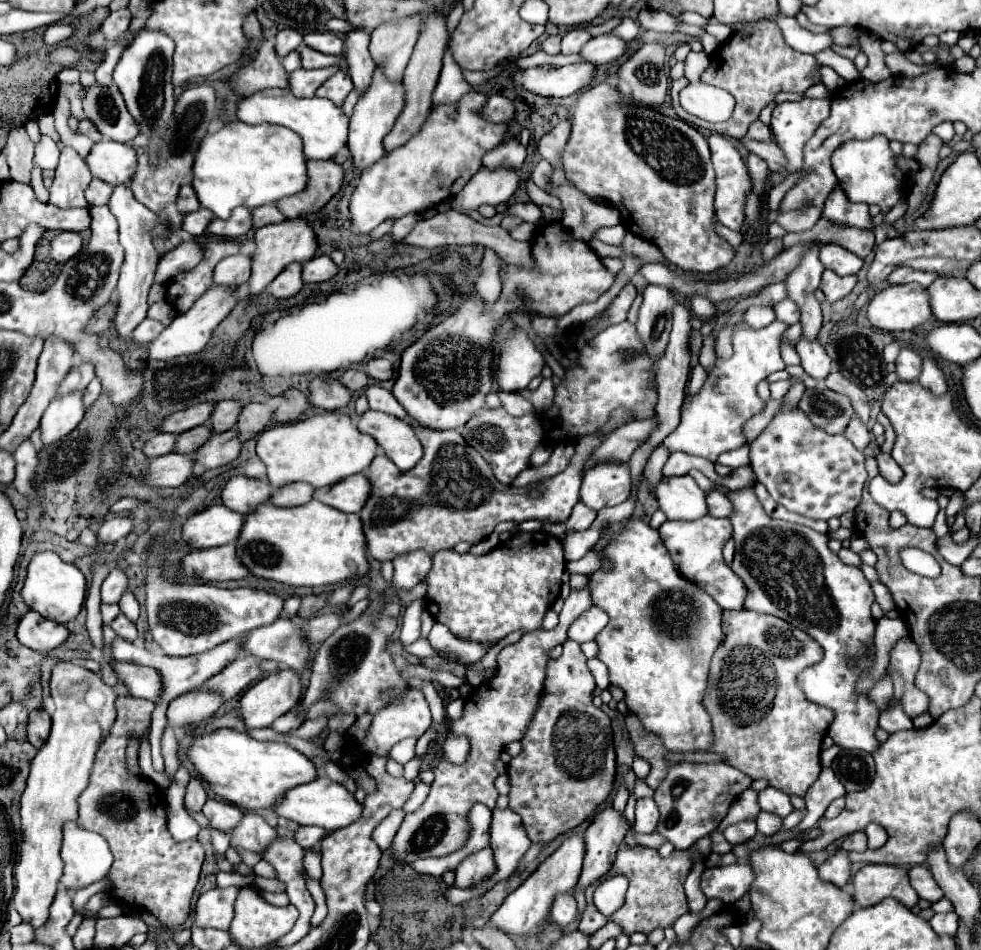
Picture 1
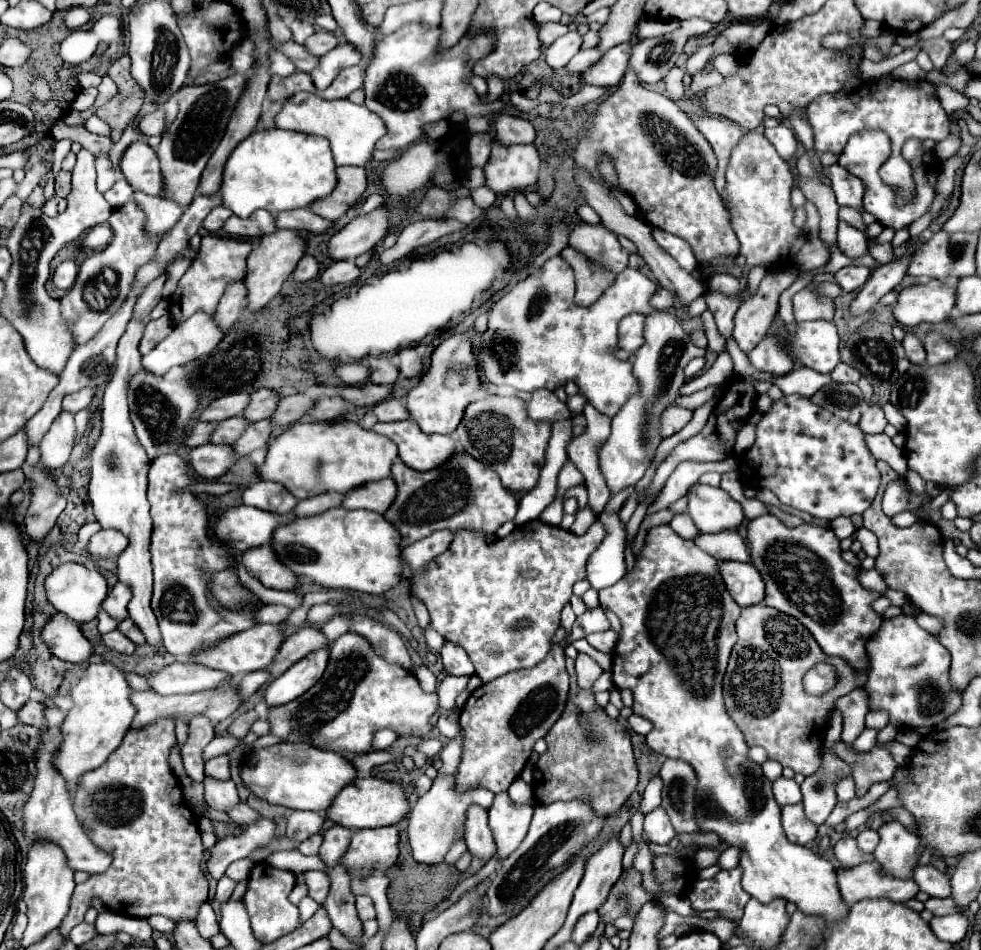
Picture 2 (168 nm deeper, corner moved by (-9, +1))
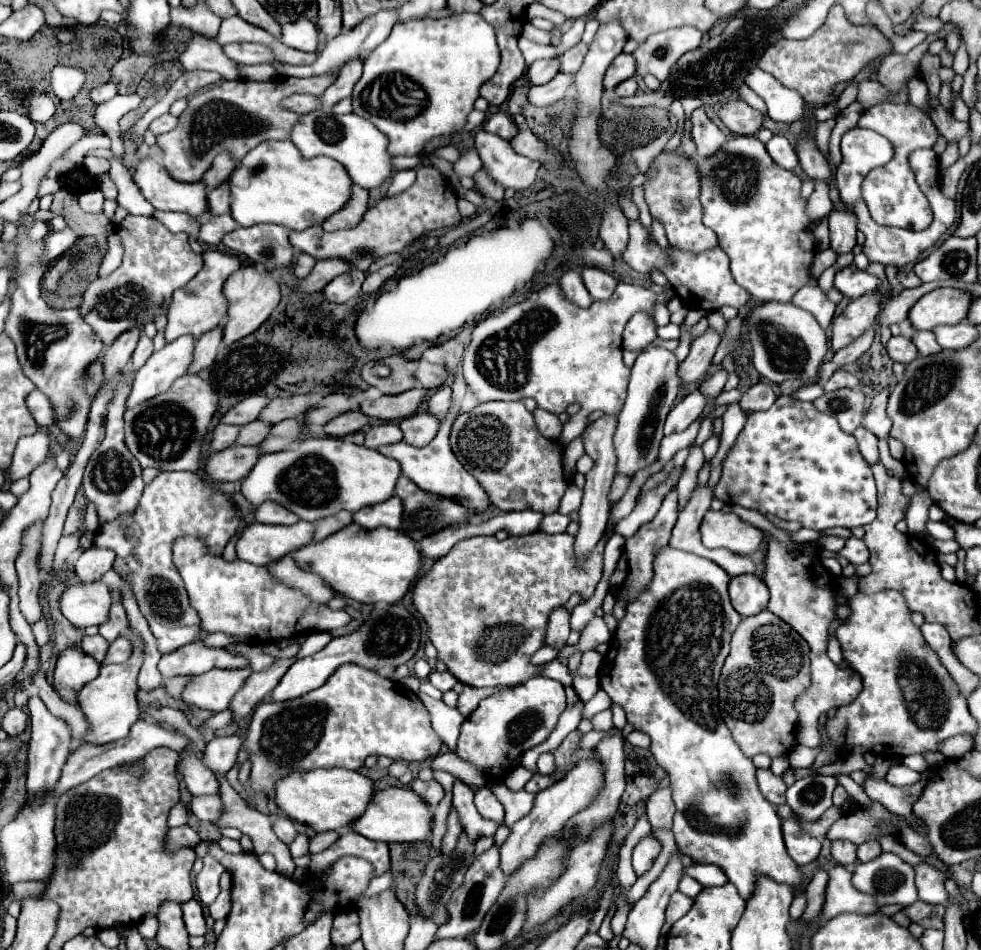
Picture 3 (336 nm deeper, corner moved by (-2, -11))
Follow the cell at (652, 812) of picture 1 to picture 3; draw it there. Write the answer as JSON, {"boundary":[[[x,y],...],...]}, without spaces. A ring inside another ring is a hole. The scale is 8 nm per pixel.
{"boundary":[[[652,834],[642,838],[640,844],[636,844],[636,848],[632,852],[632,868],[636,870],[636,876],[642,876],[652,868],[656,856],[660,854],[660,848],[662,848],[662,844]]]}

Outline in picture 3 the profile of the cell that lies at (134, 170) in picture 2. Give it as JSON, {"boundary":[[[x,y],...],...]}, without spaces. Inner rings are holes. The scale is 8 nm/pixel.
{"boundary":[[[144,158],[134,174],[144,198],[164,212],[184,212],[200,218],[208,214],[208,188],[204,182],[176,182],[154,158]]]}

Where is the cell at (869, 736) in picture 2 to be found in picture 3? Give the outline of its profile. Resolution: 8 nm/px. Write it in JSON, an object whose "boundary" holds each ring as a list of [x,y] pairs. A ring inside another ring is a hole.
{"boundary":[[[806,776],[796,780],[786,790],[786,802],[792,806],[794,814],[806,822],[816,822],[824,810],[832,806],[832,792],[836,788],[834,776]]]}

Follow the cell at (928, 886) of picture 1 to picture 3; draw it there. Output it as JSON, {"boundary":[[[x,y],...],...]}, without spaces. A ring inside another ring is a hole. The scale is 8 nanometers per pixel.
{"boundary":[[[928,862],[916,864],[914,870],[916,870],[918,898],[928,904],[944,904],[948,898],[948,894],[944,890],[946,874]]]}

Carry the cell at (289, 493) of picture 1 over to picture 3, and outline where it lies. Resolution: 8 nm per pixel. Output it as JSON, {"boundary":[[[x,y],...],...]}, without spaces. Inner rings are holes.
{"boundary":[[[342,510],[342,512],[338,512],[338,514],[330,516],[330,518],[324,518],[324,520],[316,522],[316,534],[314,534],[314,538],[316,540],[324,540],[324,538],[332,536],[334,532],[342,530],[348,524],[352,524],[352,512]]]}

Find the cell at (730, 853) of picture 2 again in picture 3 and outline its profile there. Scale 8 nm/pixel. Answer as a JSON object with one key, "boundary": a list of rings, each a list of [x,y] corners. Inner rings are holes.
{"boundary":[[[692,864],[684,870],[684,874],[698,880],[702,886],[724,886],[728,882],[726,874],[714,864]]]}

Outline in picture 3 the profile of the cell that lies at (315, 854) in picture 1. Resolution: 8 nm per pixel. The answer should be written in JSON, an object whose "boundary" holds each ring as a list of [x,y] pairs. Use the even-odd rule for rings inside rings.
{"boundary":[[[298,834],[298,836],[288,844],[288,848],[290,848],[290,854],[292,854],[294,858],[308,854],[308,836],[306,836],[306,834]]]}

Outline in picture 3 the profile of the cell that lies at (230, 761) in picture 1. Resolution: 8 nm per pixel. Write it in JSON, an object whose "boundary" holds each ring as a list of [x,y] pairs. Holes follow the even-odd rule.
{"boundary":[[[332,768],[296,772],[276,782],[276,802],[294,820],[310,826],[314,832],[352,828],[352,824],[364,814],[364,808],[374,796],[374,782],[360,772]]]}

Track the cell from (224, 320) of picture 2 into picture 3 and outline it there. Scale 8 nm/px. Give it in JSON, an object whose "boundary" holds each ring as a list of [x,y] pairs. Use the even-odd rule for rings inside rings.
{"boundary":[[[214,328],[214,330],[210,330],[208,334],[200,336],[200,338],[196,340],[194,360],[192,360],[192,364],[190,364],[190,368],[188,368],[186,374],[198,374],[200,370],[208,368],[208,366],[214,362],[220,344],[222,344],[222,330],[220,330],[220,328]]]}

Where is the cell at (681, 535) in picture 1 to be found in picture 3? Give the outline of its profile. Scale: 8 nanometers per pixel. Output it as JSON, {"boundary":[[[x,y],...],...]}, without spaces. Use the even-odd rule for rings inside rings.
{"boundary":[[[740,574],[730,580],[730,600],[740,616],[754,616],[768,606],[768,588],[754,574]]]}

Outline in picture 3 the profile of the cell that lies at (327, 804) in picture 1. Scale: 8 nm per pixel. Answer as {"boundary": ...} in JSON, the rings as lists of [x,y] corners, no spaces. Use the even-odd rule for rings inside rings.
{"boundary":[[[396,786],[376,792],[372,802],[368,804],[368,810],[352,826],[354,832],[360,832],[370,840],[382,842],[424,842],[432,836],[432,828],[434,828],[432,808],[428,808],[428,804],[408,786],[406,788]]]}

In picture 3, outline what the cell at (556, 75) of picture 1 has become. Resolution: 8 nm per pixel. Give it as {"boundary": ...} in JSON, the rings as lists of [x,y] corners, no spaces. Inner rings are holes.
{"boundary":[[[618,54],[610,68],[606,70],[606,76],[604,76],[604,88],[616,88],[620,82],[632,78],[636,74],[636,60],[632,58],[632,54]]]}

